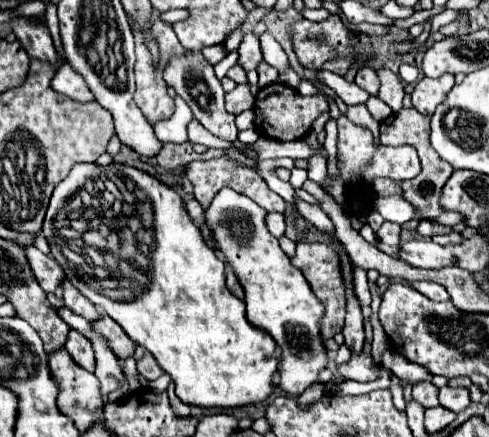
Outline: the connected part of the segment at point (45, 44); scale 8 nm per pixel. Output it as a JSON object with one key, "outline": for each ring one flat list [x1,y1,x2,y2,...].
{"outline":[[12,18,12,26,18,42,26,48,26,54,30,58,36,58,40,62,52,62,52,66,58,64,50,32,44,24,36,24,26,18]]}

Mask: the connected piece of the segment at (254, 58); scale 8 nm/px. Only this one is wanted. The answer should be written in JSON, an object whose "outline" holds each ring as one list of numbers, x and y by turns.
{"outline":[[246,34,238,46,238,64,248,72,258,66,262,60,262,50,260,50,260,40,256,34]]}

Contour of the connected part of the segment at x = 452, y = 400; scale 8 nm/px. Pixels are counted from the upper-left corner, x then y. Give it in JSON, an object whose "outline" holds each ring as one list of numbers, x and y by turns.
{"outline":[[440,388,440,406,452,410,452,412,462,412,464,408,470,406,470,394,466,388]]}

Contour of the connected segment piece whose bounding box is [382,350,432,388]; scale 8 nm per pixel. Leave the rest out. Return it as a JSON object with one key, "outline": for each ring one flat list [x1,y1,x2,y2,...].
{"outline":[[386,350,382,354,382,366,388,368,400,380,402,388,408,386,408,384,414,386,416,382,430,382,432,380,432,374,426,368,422,368,418,364,412,364,404,356,400,356,396,352,390,352,390,350]]}

